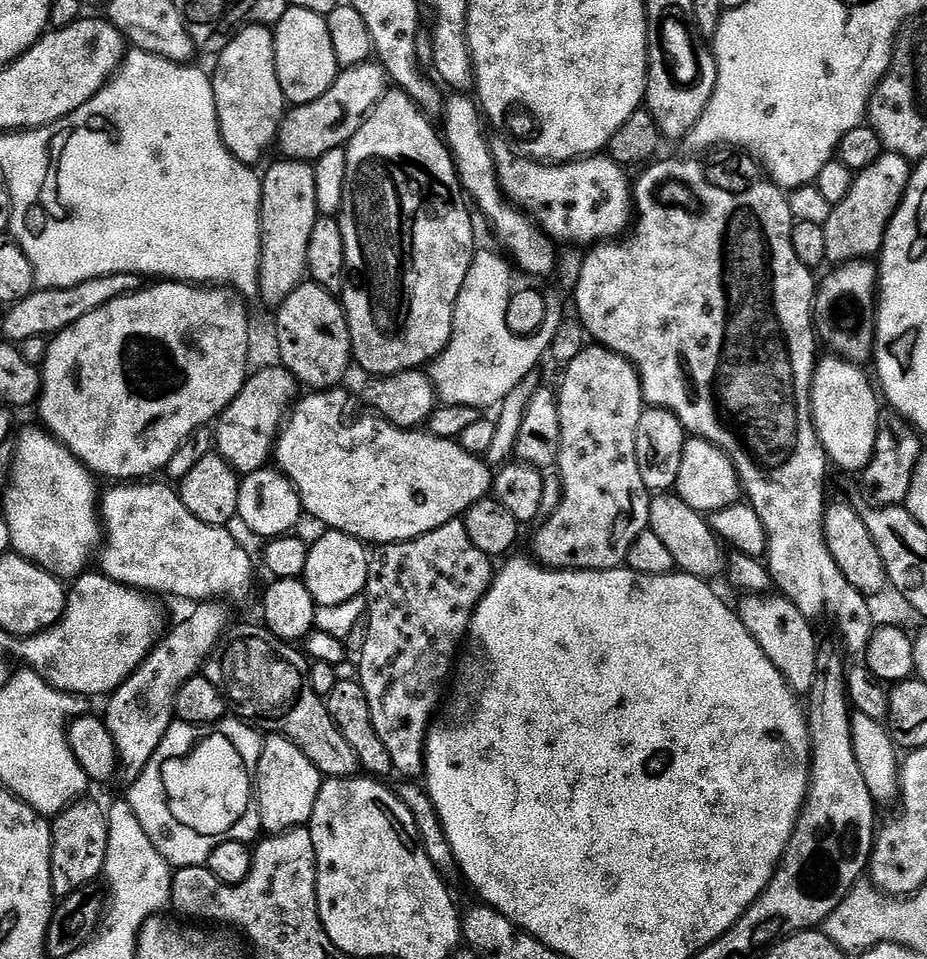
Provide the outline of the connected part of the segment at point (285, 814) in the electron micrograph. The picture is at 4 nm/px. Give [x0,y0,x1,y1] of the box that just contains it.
[256,734,325,834]

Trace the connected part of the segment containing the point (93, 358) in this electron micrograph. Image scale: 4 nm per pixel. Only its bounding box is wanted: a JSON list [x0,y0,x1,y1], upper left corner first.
[38,282,252,482]

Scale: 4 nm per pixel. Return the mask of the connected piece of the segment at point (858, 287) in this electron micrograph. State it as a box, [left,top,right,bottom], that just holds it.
[814,262,878,362]

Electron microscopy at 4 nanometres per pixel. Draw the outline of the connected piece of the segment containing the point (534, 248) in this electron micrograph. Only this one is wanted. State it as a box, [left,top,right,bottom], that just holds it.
[442,94,557,277]

